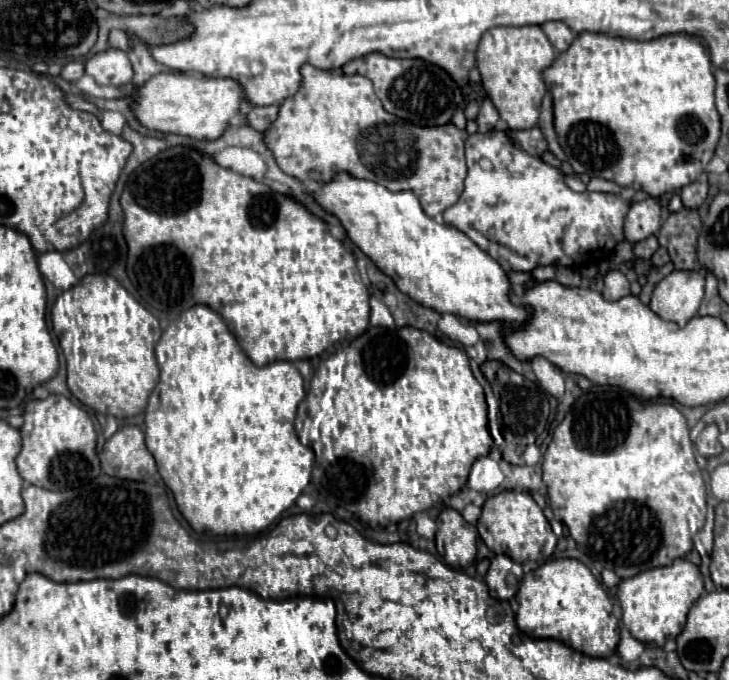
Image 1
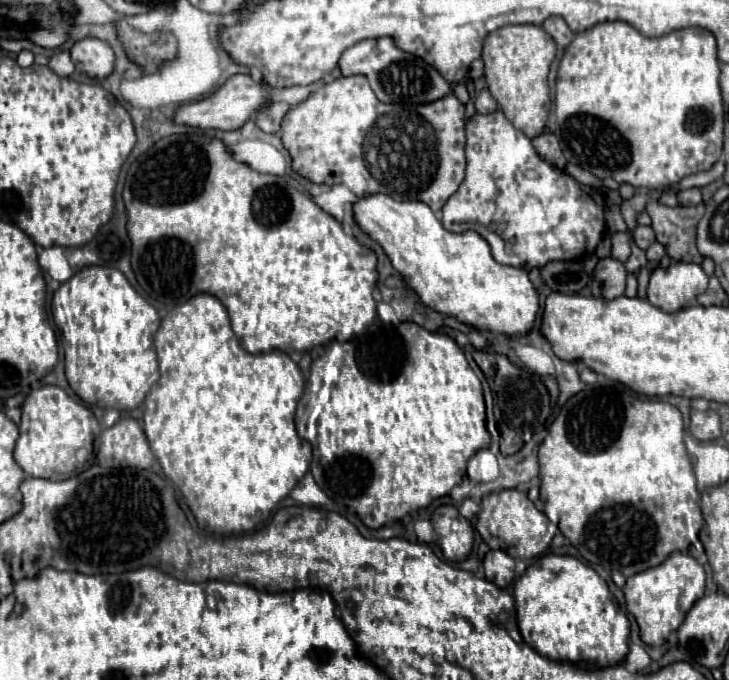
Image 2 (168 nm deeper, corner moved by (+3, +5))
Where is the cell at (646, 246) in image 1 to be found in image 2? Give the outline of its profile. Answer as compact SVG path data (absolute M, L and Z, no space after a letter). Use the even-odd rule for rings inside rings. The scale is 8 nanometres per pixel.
M636 226L632 238L634 238L636 246L642 248L642 250L646 250L646 248L656 240L656 238L654 238L654 230L652 230L650 226Z

